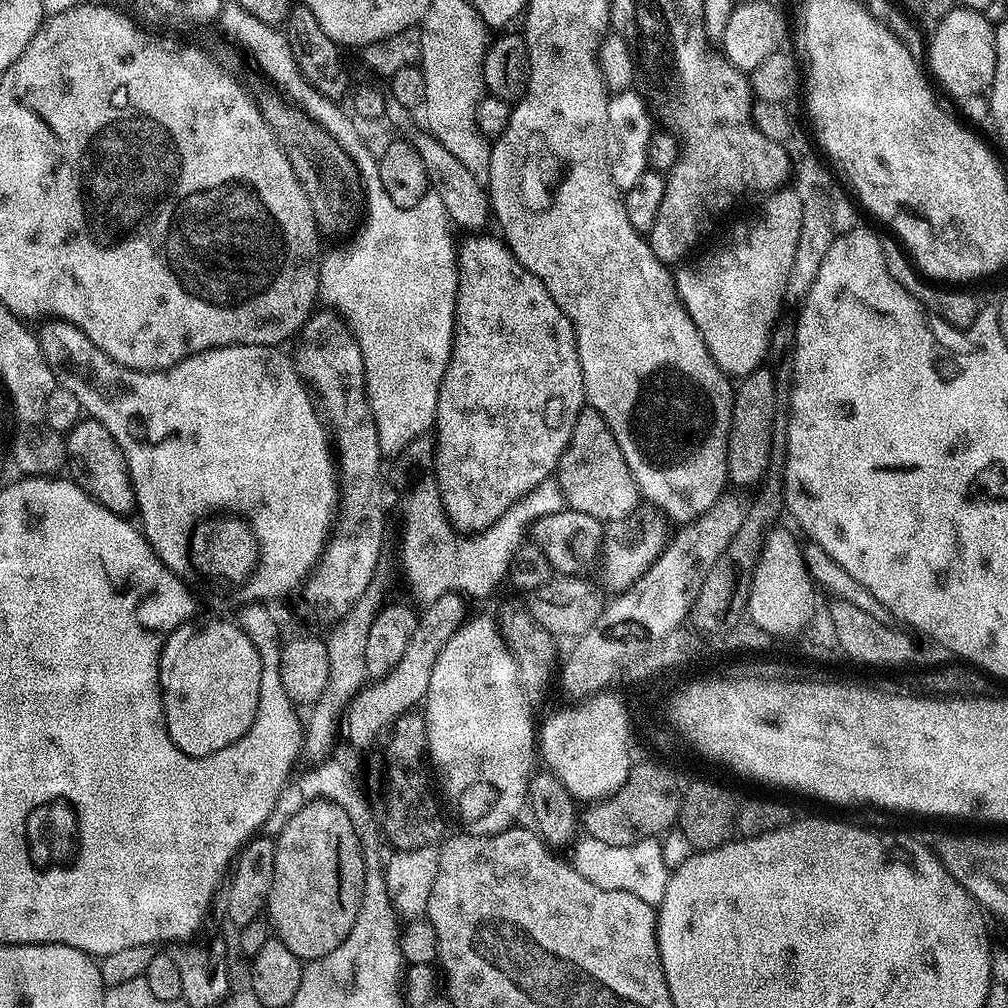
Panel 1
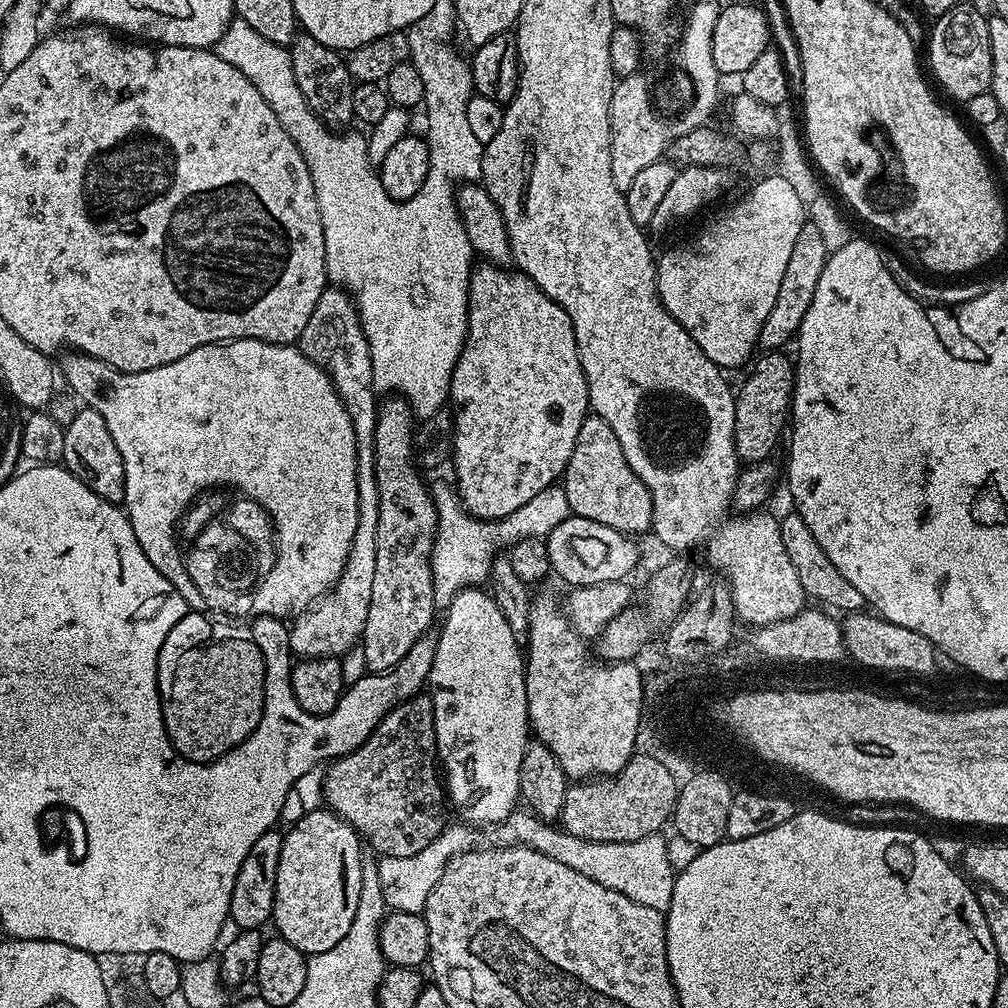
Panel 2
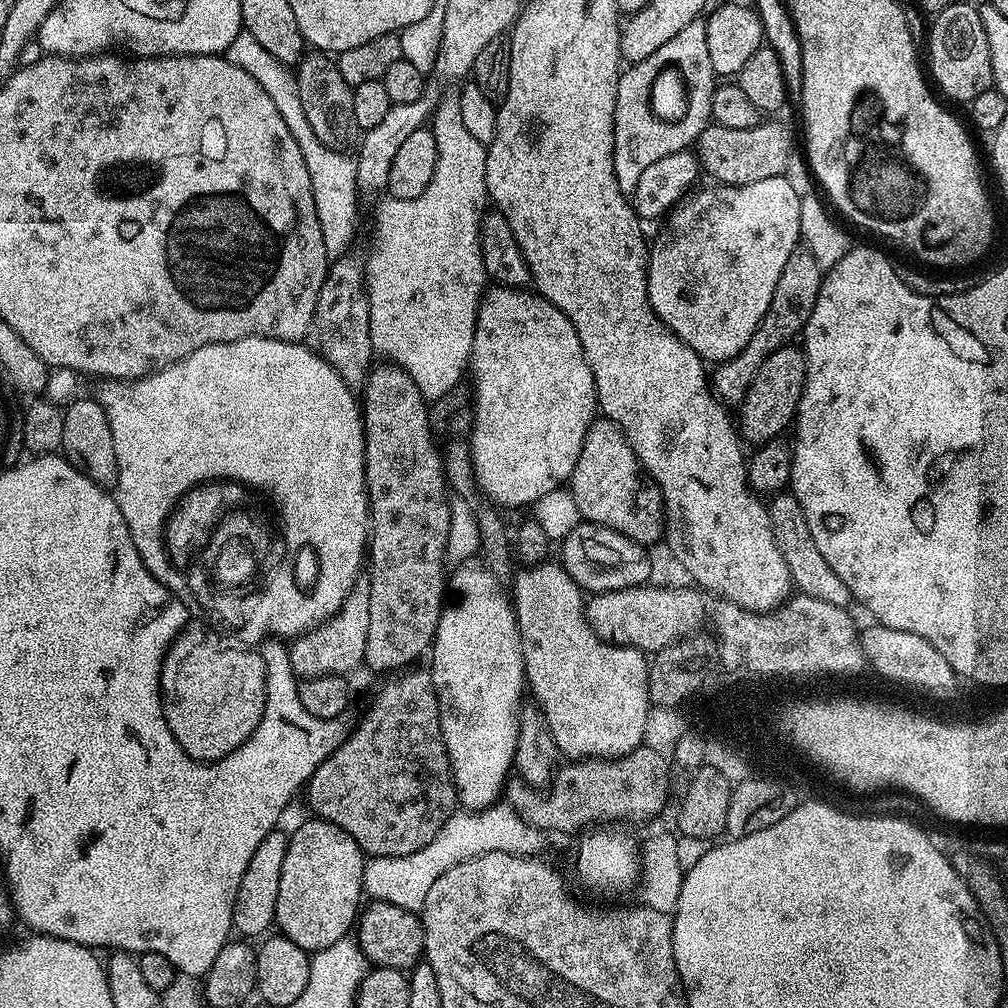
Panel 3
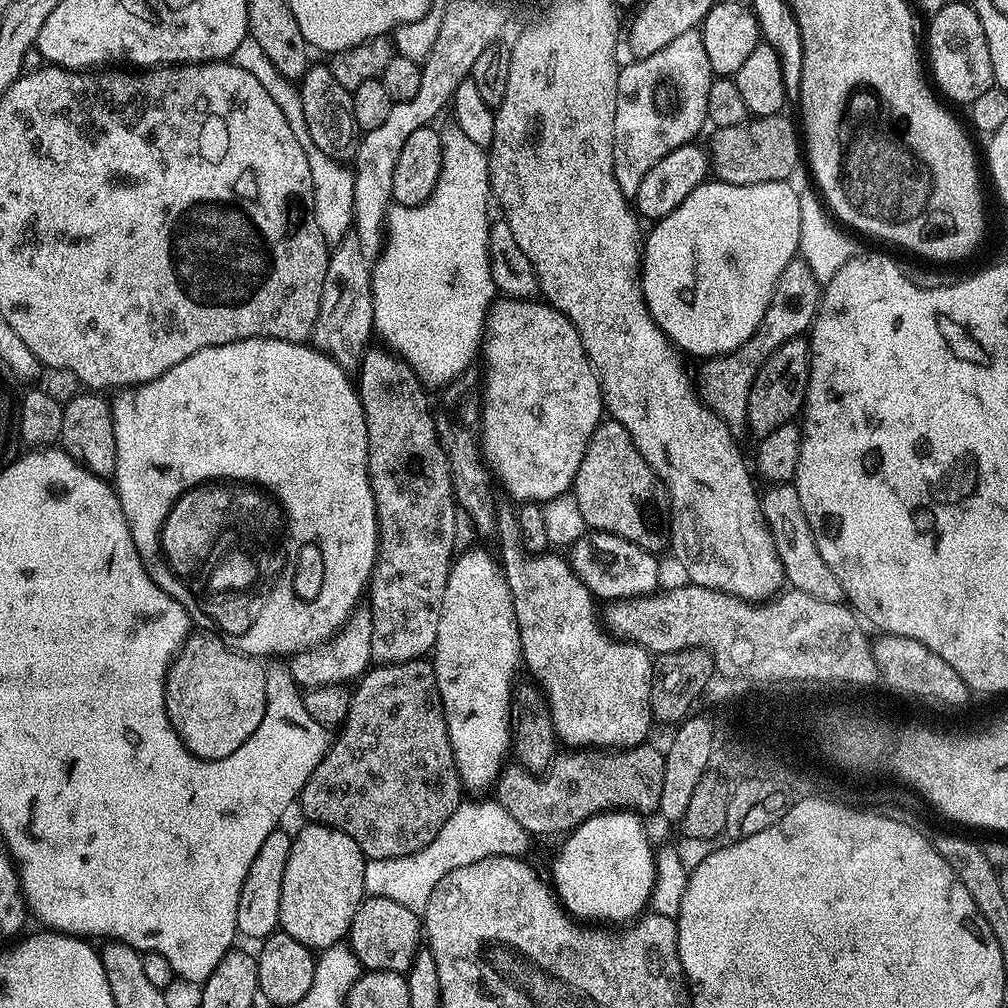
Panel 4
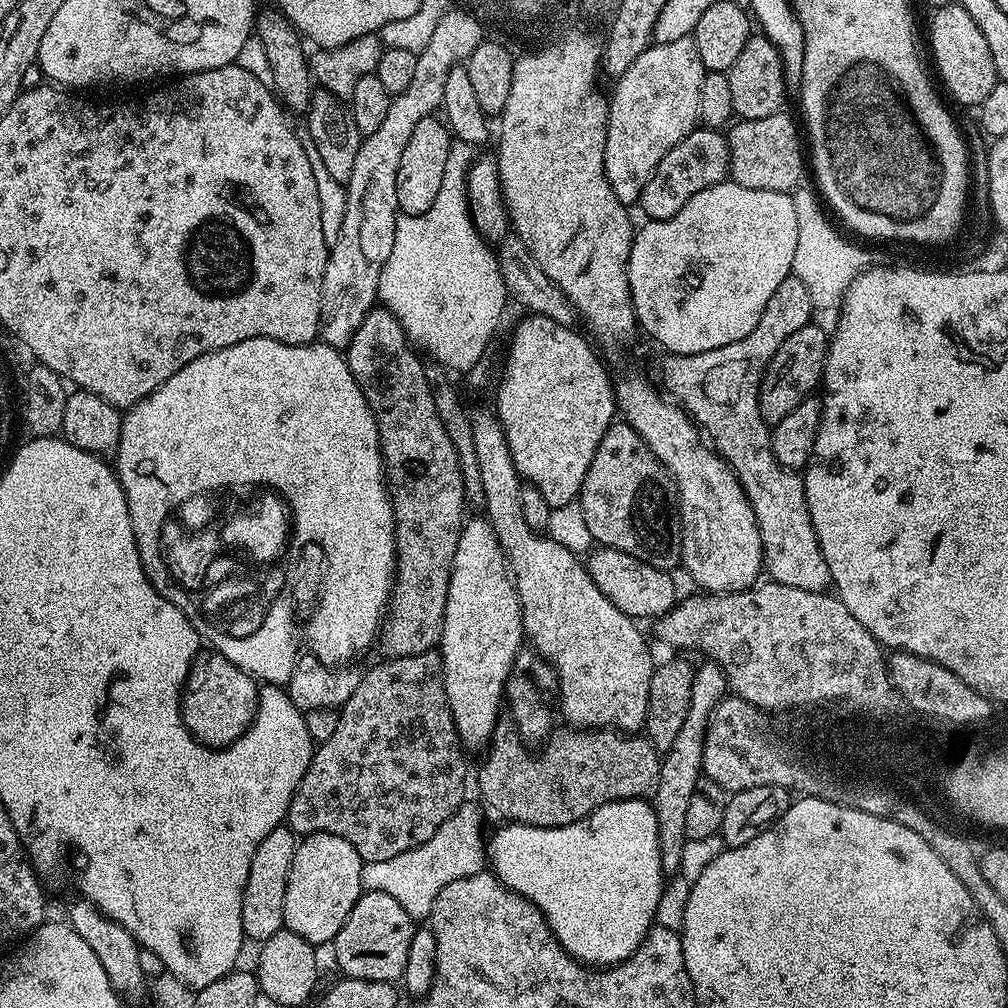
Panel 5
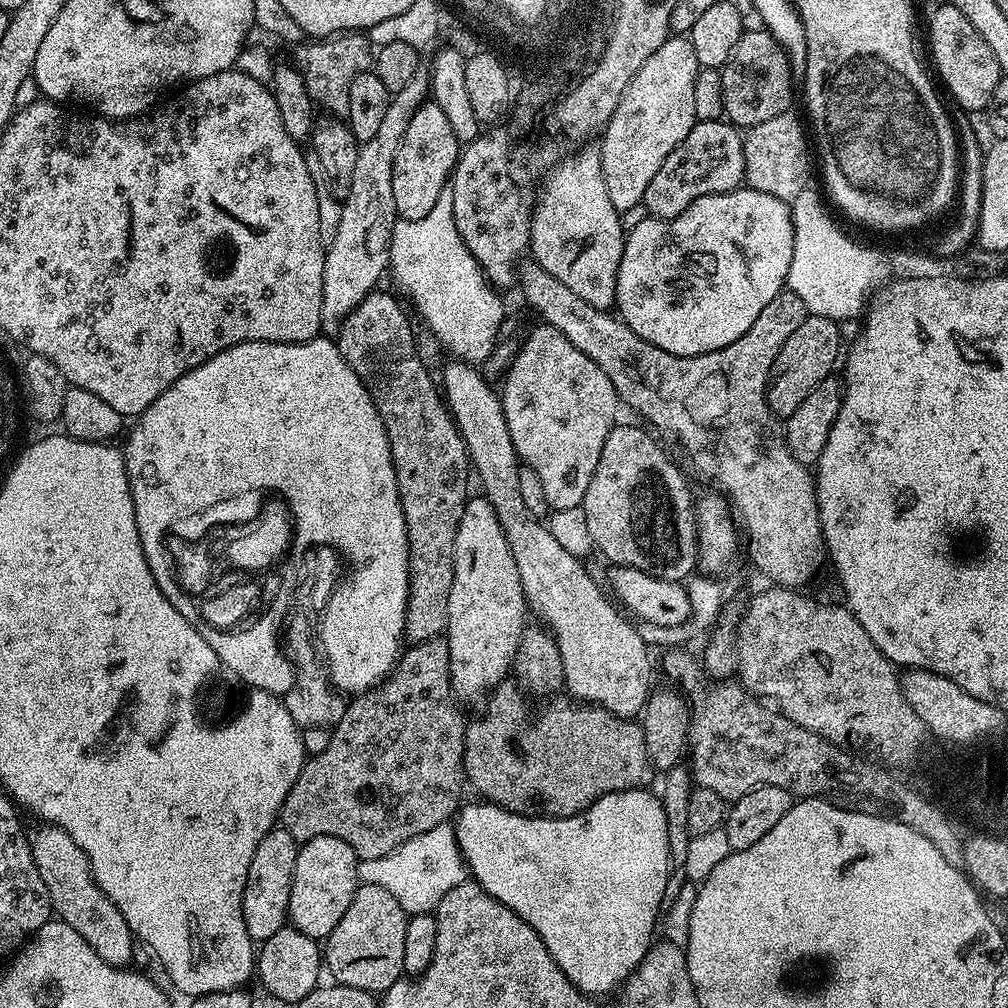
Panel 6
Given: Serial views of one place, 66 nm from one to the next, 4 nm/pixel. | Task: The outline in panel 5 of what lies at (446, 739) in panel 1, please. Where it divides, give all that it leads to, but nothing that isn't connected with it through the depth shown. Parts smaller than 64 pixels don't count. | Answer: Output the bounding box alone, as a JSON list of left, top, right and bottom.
[438,519,525,749]

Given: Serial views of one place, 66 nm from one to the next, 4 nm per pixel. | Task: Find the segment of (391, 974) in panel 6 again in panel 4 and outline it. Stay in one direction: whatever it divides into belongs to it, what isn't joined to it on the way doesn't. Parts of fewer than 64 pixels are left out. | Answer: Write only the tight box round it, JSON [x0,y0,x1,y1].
[346,896,422,974]

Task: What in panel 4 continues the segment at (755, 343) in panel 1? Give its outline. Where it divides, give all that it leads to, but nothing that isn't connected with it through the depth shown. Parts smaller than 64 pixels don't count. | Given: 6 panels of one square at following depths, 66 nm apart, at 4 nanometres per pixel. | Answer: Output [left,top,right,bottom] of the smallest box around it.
[640,178,801,358]

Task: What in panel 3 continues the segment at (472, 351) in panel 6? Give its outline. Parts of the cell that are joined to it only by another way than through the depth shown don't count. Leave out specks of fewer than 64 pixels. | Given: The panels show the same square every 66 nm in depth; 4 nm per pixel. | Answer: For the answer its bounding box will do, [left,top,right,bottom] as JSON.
[364,95,488,402]

